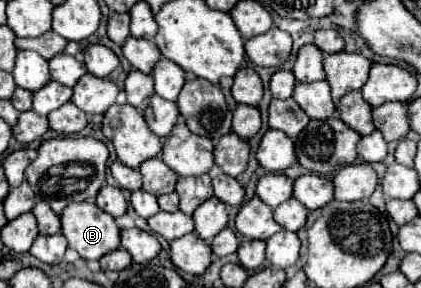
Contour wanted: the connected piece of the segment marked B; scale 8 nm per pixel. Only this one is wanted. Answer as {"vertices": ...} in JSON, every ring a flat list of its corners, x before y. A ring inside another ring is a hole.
{"vertices":[[70,202,60,214,60,220,68,246,84,260,98,260,120,246,120,230,114,218,96,204]]}

